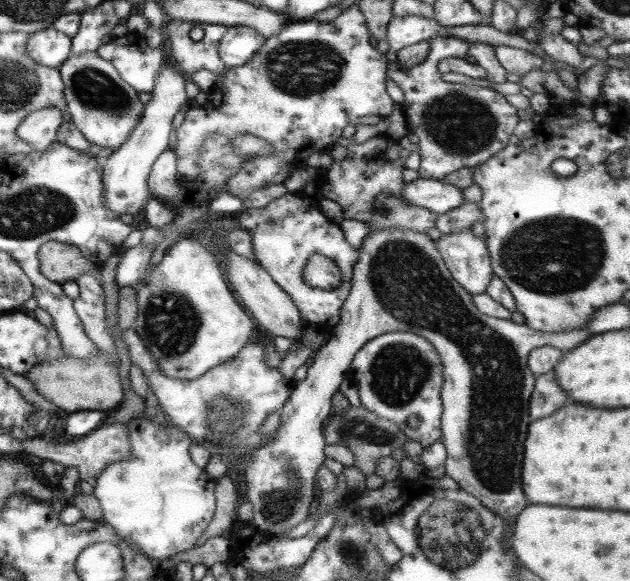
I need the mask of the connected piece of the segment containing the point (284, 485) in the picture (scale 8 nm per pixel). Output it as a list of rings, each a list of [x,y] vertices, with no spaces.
[[[383,227],[366,235],[358,250],[358,259],[353,266],[351,290],[339,310],[339,320],[326,338],[325,345],[316,352],[307,367],[303,380],[295,382],[291,394],[279,408],[279,426],[271,435],[272,440],[264,441],[253,450],[246,450],[249,459],[244,465],[245,498],[252,506],[249,525],[260,532],[271,535],[289,531],[303,522],[313,500],[313,482],[317,468],[325,460],[323,424],[332,413],[331,396],[338,390],[339,383],[346,376],[354,354],[368,340],[386,332],[414,332],[422,336],[439,354],[443,366],[443,384],[440,399],[441,440],[446,450],[444,474],[453,479],[459,488],[474,496],[491,513],[503,517],[503,521],[516,518],[525,508],[525,496],[521,492],[521,456],[523,440],[527,436],[530,423],[528,402],[533,390],[535,376],[527,367],[530,350],[537,347],[553,347],[565,351],[575,348],[591,336],[585,329],[567,332],[547,333],[531,330],[524,324],[510,320],[485,316],[471,301],[471,295],[452,280],[444,266],[443,259],[435,248],[434,240],[426,234],[399,227]]]

